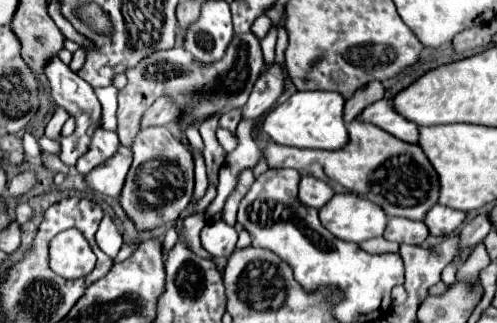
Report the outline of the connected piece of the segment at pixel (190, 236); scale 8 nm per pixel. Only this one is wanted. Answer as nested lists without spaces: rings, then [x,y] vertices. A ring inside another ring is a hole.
[[[203,214],[185,218],[185,220],[183,220],[183,228],[181,228],[181,238],[183,238],[183,242],[187,244],[187,248],[189,248],[193,254],[197,254],[197,256],[201,256],[201,258],[211,258],[211,256],[207,254],[207,250],[205,250],[205,248],[201,246],[201,242],[199,242],[199,232],[201,232],[203,224],[205,224]]]

